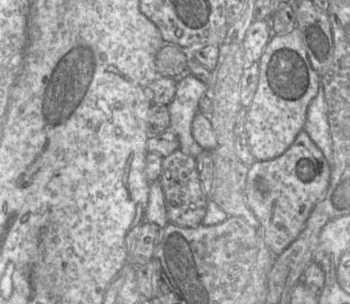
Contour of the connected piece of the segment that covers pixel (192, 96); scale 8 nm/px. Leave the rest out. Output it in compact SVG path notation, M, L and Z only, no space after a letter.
M190 73L177 82L175 96L167 106L170 114L170 130L179 139L179 150L184 154L197 157L205 150L192 135L192 122L199 113L199 100L206 95L209 86Z

